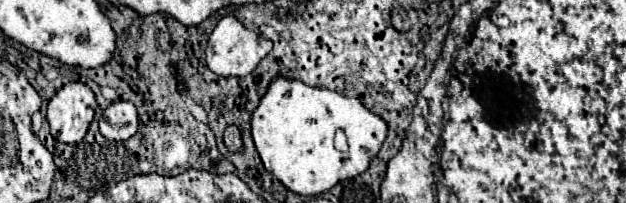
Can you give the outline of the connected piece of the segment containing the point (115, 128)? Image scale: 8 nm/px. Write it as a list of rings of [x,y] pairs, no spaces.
[[[112,102],[100,116],[100,134],[108,140],[128,140],[138,130],[138,114],[132,102]]]

